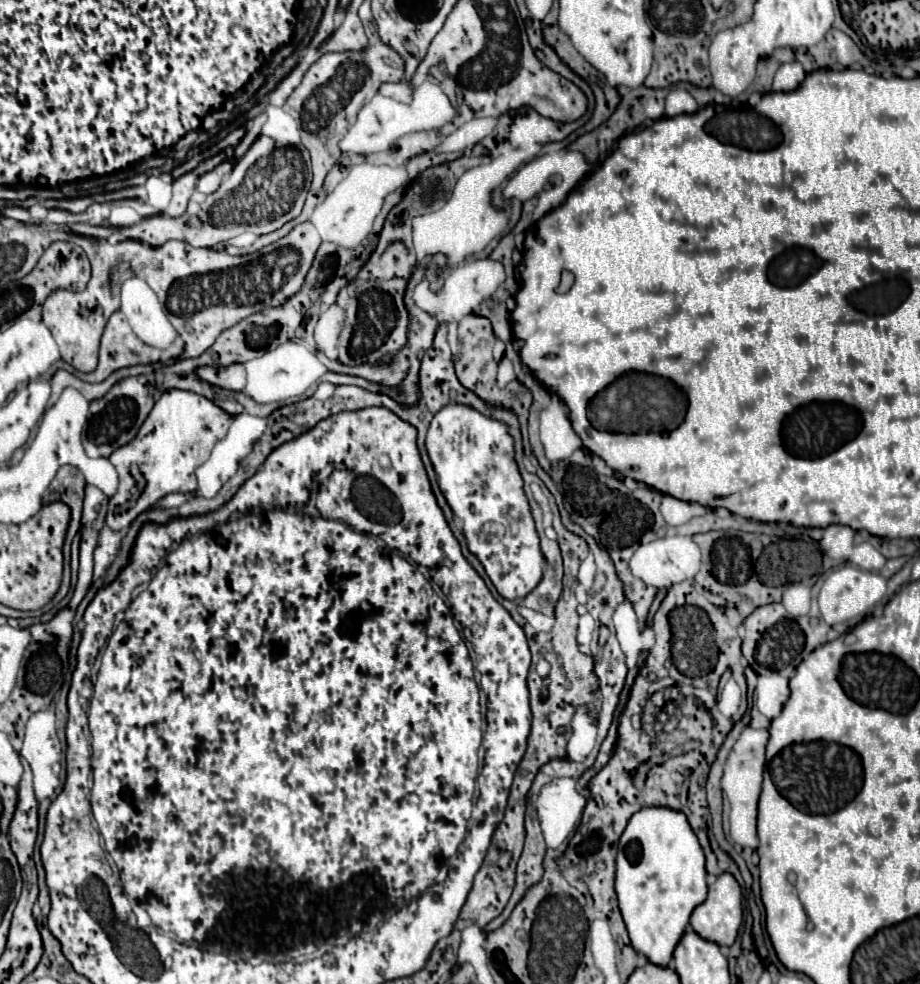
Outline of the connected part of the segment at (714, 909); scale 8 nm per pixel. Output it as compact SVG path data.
M730 873L720 875L708 887L708 899L692 911L690 925L702 939L712 941L720 947L730 947L736 941L738 929L742 925L742 893L740 893L740 885L736 883L736 879Z

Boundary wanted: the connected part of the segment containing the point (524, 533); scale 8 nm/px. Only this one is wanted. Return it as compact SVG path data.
M452 403L444 407L444 411L438 411L434 415L426 435L426 449L448 505L452 507L454 515L460 517L464 523L464 535L468 547L484 565L496 591L504 599L512 601L526 597L542 581L544 555L540 551L540 537L534 527L530 503L524 493L524 481L514 459L514 439L508 433L508 425L482 415L474 407Z

